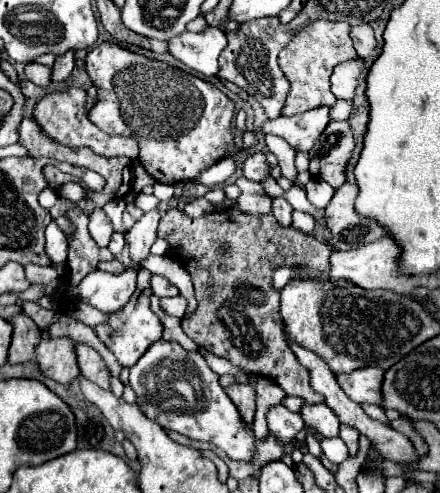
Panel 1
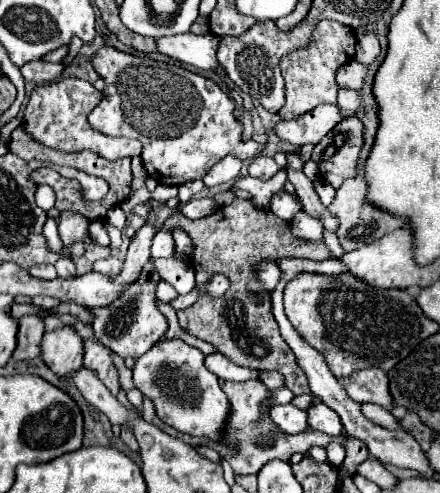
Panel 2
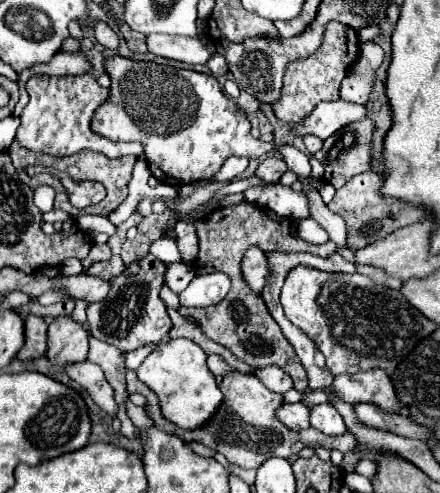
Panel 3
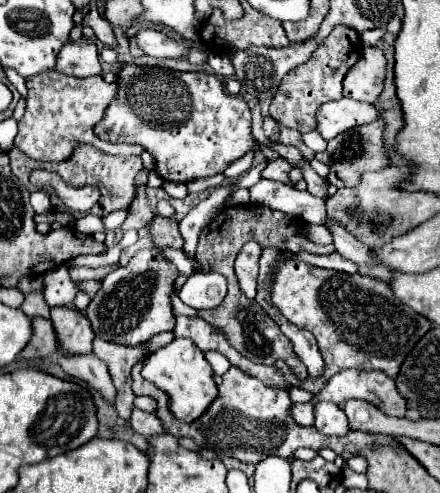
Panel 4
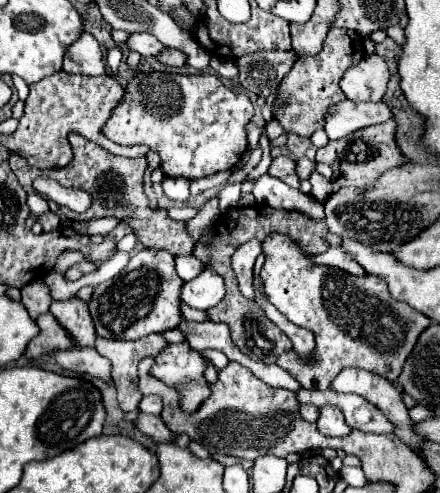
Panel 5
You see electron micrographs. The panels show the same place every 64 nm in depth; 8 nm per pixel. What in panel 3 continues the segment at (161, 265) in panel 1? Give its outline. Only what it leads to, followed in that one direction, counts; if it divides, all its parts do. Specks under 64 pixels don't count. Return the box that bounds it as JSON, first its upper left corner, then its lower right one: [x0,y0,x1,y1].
[166,264,196,294]

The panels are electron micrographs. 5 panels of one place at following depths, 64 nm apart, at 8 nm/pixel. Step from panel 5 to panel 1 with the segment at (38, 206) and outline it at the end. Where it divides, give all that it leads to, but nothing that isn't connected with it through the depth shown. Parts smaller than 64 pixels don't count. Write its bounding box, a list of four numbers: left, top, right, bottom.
[38,188,58,210]

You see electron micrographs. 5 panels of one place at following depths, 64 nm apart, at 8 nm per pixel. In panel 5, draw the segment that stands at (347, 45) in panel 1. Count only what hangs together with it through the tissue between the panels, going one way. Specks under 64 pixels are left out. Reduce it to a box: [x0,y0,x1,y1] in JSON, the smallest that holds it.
[276,28,364,138]

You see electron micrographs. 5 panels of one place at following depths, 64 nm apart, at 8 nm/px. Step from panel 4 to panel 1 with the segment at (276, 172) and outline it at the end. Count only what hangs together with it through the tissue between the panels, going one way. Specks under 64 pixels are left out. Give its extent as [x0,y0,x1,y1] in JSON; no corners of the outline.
[242,152,272,182]

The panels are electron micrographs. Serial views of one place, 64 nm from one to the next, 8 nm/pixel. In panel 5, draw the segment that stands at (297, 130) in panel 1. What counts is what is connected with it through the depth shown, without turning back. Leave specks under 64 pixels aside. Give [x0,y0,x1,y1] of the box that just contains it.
[324,100,394,140]

